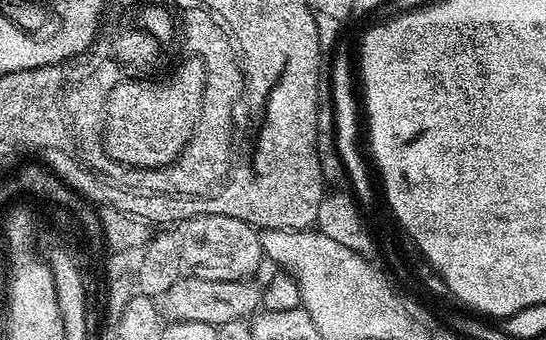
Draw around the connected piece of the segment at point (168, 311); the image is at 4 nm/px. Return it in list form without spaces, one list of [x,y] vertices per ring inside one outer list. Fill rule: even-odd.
[[[187,275],[176,281],[160,298],[160,313],[166,322],[204,322],[205,324],[227,324],[237,320],[246,320],[253,317],[262,308],[263,285],[257,284],[257,279],[247,278],[245,280],[233,280],[232,282],[216,282],[205,280],[199,276]]]

